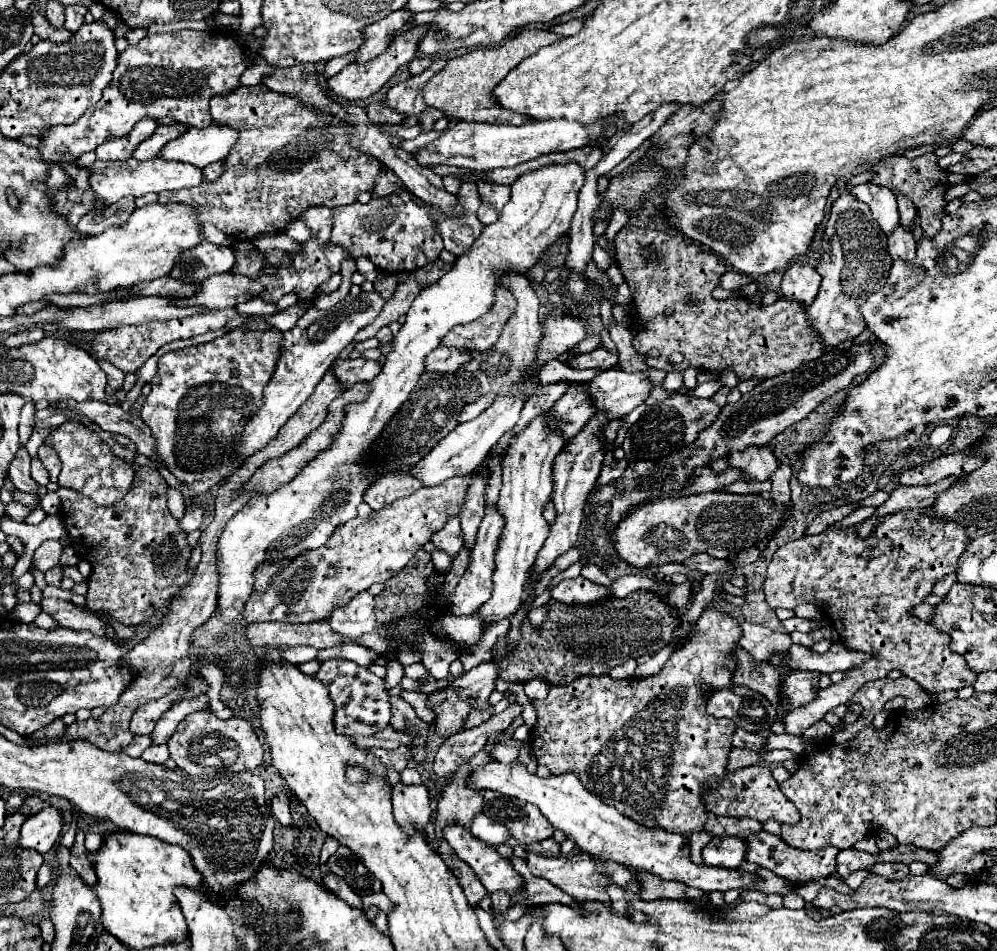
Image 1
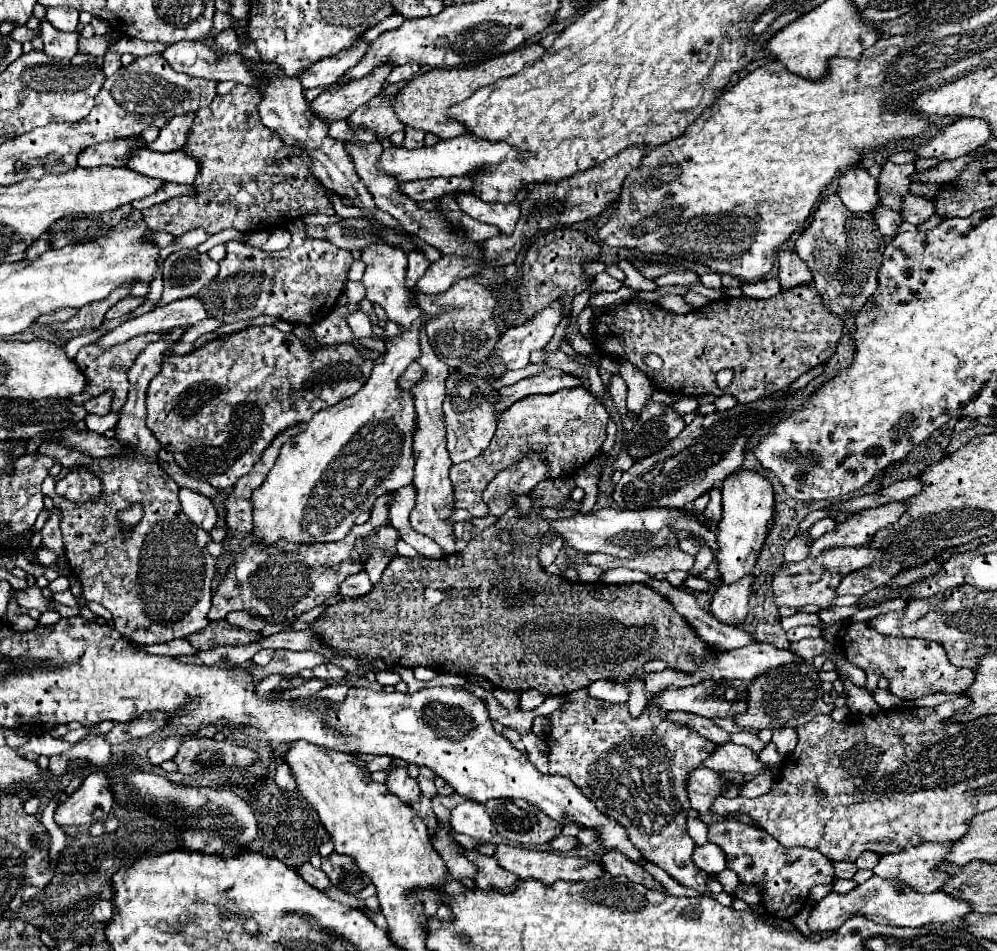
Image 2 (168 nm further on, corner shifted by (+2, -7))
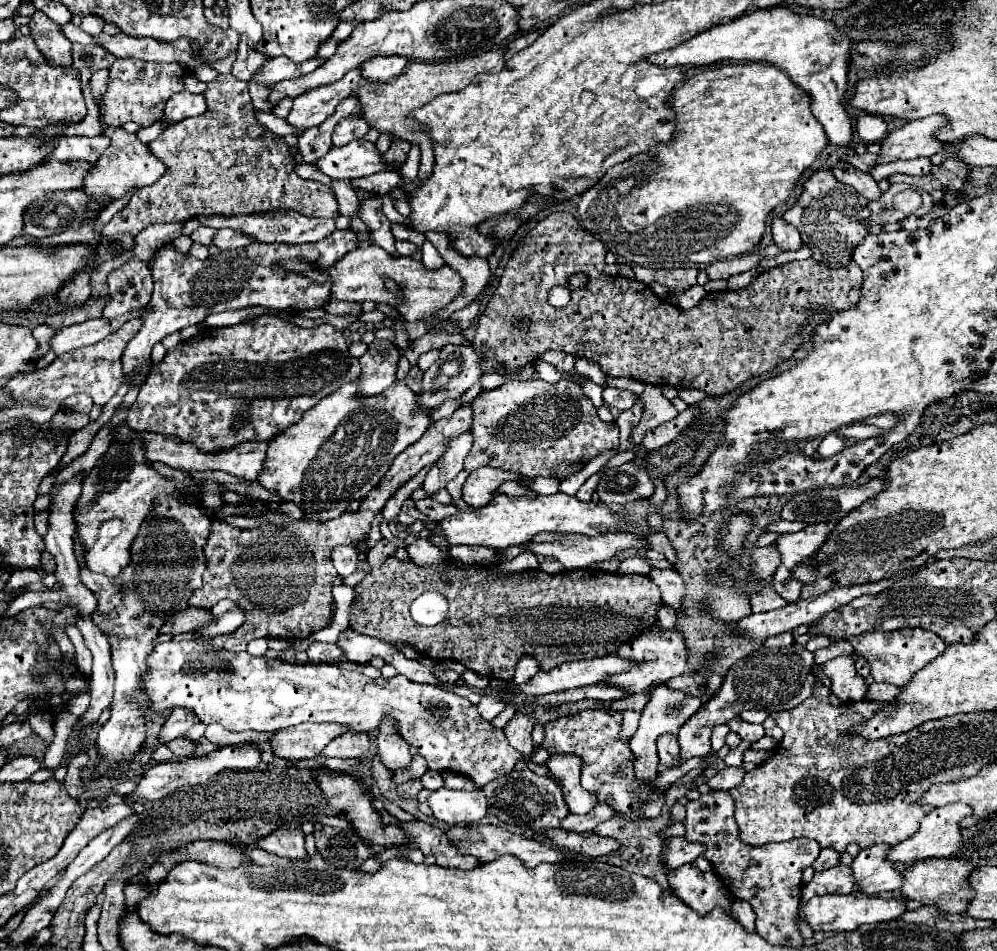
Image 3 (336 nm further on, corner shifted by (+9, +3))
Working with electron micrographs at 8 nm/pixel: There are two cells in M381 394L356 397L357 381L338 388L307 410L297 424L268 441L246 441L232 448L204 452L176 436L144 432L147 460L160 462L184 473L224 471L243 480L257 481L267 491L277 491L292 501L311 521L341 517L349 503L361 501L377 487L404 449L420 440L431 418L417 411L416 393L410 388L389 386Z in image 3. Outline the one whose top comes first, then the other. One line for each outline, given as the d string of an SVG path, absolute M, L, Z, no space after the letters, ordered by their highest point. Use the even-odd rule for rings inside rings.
M357 381L349 382L320 400L297 424L271 439L265 467L257 483L267 491L277 491L286 501L296 503L311 521L327 521L344 515L349 503L367 497L383 480L396 456L420 440L431 426L429 415L417 411L415 391L406 386L389 387L377 396L356 397Z
M144 432L141 435L141 439L143 439L147 460L151 461L151 463L160 462L169 466L170 469L174 468L184 473L192 471L224 471L228 474L232 474L232 476L251 481L257 481L258 477L263 473L267 450L271 443L271 440L252 440L236 444L236 446L232 446L232 448L222 449L216 452L204 452L199 450L195 444L180 440L180 438L176 438L176 436Z

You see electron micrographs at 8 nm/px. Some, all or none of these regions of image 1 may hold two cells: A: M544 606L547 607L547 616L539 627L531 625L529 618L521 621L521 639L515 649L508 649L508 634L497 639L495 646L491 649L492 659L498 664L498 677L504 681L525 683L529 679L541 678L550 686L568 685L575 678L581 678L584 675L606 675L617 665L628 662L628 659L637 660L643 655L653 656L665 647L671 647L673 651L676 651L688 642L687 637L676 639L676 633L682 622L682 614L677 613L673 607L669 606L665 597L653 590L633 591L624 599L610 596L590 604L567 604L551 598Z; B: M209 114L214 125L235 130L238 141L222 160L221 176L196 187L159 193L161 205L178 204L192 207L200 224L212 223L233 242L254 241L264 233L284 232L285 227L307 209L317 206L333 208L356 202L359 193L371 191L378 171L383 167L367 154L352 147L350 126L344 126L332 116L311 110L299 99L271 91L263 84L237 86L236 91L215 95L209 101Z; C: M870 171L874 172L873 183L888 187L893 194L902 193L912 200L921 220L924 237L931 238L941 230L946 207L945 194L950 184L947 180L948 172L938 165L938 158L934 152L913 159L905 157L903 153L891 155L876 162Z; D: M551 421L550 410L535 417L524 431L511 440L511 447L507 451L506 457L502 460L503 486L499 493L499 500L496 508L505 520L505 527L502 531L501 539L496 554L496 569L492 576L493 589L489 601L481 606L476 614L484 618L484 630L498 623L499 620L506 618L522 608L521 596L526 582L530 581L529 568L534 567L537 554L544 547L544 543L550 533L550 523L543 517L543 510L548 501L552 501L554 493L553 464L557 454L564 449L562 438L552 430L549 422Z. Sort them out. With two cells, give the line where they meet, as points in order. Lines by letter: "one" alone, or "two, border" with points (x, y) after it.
A: one
B: one
C: one
D: one

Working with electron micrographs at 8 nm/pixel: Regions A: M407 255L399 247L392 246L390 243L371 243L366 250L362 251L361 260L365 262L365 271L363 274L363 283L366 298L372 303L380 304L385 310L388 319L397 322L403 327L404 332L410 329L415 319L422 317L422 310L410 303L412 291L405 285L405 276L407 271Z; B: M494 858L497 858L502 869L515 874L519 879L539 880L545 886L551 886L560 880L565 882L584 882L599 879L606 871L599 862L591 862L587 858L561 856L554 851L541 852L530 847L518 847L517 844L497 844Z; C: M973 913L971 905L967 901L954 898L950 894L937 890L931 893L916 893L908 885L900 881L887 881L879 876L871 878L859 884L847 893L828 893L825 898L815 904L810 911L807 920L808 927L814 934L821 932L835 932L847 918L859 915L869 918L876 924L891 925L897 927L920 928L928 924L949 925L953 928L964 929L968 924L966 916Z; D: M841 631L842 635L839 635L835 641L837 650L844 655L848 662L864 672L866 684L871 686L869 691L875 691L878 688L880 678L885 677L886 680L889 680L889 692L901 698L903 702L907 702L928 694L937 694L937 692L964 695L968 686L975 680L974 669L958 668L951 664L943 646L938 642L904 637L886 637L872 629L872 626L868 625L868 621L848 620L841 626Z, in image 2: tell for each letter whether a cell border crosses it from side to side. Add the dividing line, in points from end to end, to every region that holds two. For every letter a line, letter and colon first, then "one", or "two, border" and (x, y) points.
A: one
B: one
C: one
D: one

